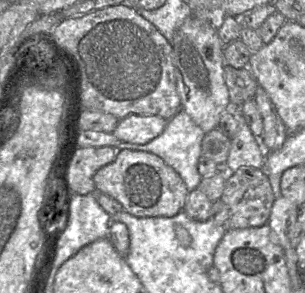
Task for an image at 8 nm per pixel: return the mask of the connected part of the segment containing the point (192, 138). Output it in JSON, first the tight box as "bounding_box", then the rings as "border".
{"bounding_box":[115,109,204,191],"border":[[[182,109],[167,121],[163,132],[146,144],[132,144],[122,142],[115,146],[118,150],[129,149],[134,151],[147,151],[159,156],[167,165],[172,167],[184,181],[187,191],[198,188],[202,176],[198,172],[198,160],[201,156],[201,142],[204,131],[196,125],[190,116]]]}

